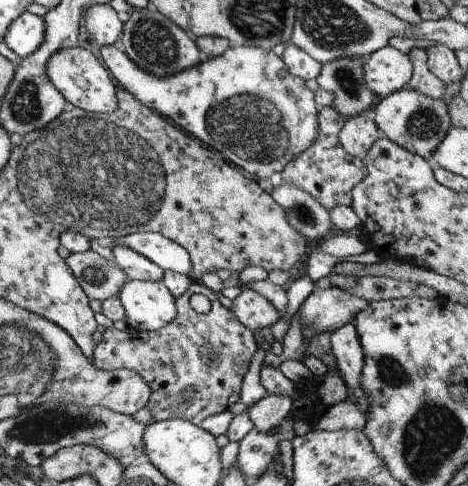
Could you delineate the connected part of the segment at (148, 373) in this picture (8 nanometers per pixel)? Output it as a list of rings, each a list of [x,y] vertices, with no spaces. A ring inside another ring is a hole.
[[[192,281],[187,291],[176,299],[176,308],[178,310],[175,319],[154,332],[141,329],[122,331],[107,327],[101,341],[94,347],[92,362],[100,370],[135,370],[150,387],[148,407],[157,422],[181,418],[200,426],[206,417],[227,411],[231,409],[231,405],[240,401],[241,383],[258,345],[254,333],[237,319],[232,308],[225,308],[219,302],[217,293],[199,281]],[[194,293],[202,293],[209,299],[211,309],[207,314],[197,313],[189,304]],[[190,385],[197,389],[197,393],[191,401],[186,401],[181,392]]]

